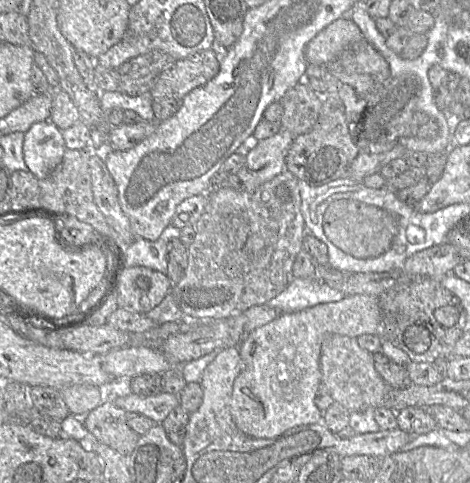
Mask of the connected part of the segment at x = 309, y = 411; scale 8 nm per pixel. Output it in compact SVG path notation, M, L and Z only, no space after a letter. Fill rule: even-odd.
M346 296L338 302L283 313L246 334L239 344L243 369L234 382L230 402L232 419L240 431L252 438L271 439L291 428L323 421L315 396L322 382L322 341L328 334L356 339L362 335L381 338L379 297Z

